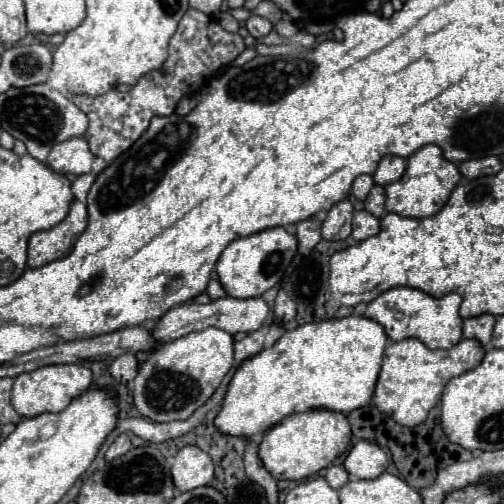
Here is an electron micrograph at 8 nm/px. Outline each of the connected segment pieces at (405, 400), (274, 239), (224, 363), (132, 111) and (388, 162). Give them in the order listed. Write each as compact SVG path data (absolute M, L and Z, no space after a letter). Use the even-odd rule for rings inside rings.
M417 338L391 342L385 348L385 358L377 380L373 404L383 414L391 416L395 422L403 426L417 426L427 418L429 410L441 400L445 384L451 378L467 370L473 370L483 360L483 354L485 348L479 344L479 340L473 338L463 338L449 350L429 350Z
M281 226L261 230L245 238L237 238L219 256L219 262L217 262L219 282L223 284L227 294L233 298L261 296L263 292L267 292L269 288L281 282L295 252L297 252L297 238Z
M219 328L191 332L173 342L161 344L147 356L133 380L133 402L141 416L153 422L173 422L189 418L217 390L233 364L233 336Z
M189 8L185 12L185 16L181 18L179 26L177 26L177 32L173 34L171 42L169 42L169 58L167 62L163 64L163 70L151 70L149 74L145 74L135 86L131 92L119 92L119 90L111 90L103 96L73 96L73 102L79 110L83 110L87 116L89 116L89 128L87 128L87 134L85 134L85 140L91 148L91 152L95 156L101 156L105 162L111 162L115 160L119 154L123 154L149 126L149 120L153 116L169 116L175 112L175 106L177 102L189 94L189 90L199 90L223 64L229 64L231 60L235 60L241 52L245 50L245 42L243 38L237 34L237 32L227 32L223 30L215 18L195 10L195 8Z
M383 156L381 162L379 162L377 172L373 174L375 184L387 186L391 182L397 182L403 176L405 166L407 166L407 162L403 158L399 158L399 156Z

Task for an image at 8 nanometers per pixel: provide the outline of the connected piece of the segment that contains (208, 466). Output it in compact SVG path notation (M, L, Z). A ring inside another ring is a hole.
M183 446L175 456L175 464L171 466L173 484L181 492L211 484L213 472L215 468L211 456L197 446Z

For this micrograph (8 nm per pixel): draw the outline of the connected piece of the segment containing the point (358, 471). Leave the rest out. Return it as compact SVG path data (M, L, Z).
M359 440L345 458L345 470L355 478L377 478L387 470L387 454L377 444Z

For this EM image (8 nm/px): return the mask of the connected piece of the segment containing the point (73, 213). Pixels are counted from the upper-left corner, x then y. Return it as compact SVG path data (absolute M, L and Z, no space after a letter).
M73 200L69 214L65 216L63 222L49 230L35 232L29 238L27 266L37 268L57 258L63 258L75 244L77 236L85 230L85 226L87 226L87 208L83 202Z

